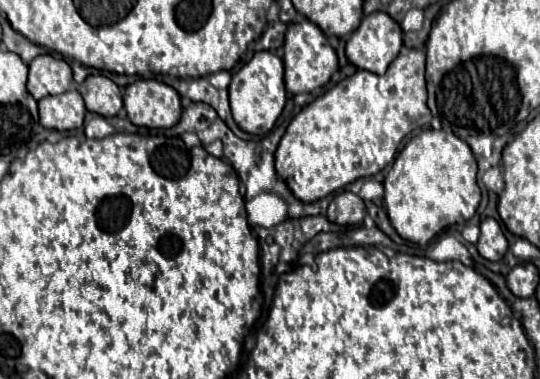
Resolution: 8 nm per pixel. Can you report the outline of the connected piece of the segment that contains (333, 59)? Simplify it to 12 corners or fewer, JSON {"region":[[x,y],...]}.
{"region":[[289,24],[285,86],[311,92],[329,82],[337,54],[319,26]]}

